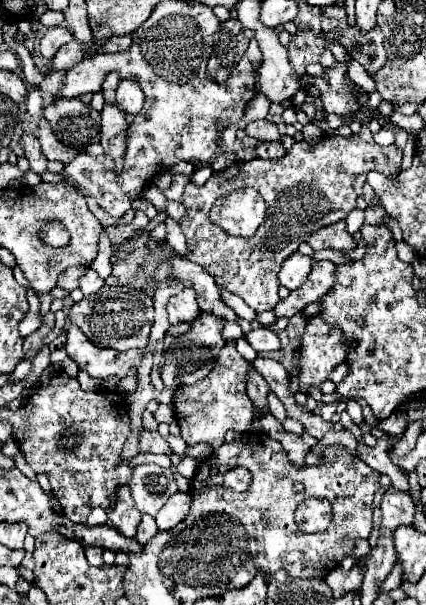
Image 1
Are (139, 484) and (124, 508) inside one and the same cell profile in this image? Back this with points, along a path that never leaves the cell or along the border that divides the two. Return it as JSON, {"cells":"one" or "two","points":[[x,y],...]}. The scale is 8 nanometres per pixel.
{"cells":"two","points":[[127,485],[130,487],[131,495],[133,501],[136,503],[137,509],[140,510],[140,512],[143,515]]}

